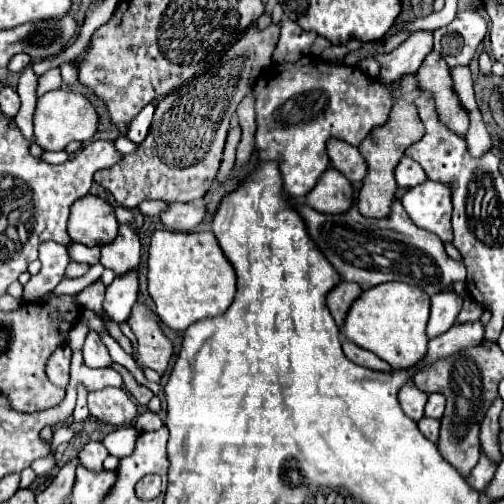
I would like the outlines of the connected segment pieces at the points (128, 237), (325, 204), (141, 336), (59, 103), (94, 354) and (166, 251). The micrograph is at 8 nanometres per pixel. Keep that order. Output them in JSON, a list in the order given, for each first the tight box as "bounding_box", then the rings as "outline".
[{"bounding_box":[100,225,140,277],"outline":[[[120,225],[118,237],[112,243],[102,247],[100,263],[106,269],[112,269],[116,273],[116,277],[120,277],[120,275],[136,269],[138,261],[140,261],[138,235],[128,225]]]},{"bounding_box":[306,167,354,215],"outline":[[[328,167],[314,189],[306,195],[306,205],[326,215],[336,215],[342,211],[346,213],[354,205],[352,183],[334,167]]]},{"bounding_box":[128,303,172,373],"outline":[[[136,303],[128,325],[138,339],[138,361],[156,373],[164,373],[172,357],[172,343],[158,327],[156,315],[144,303]]]},{"bounding_box":[34,89,98,151],"outline":[[[56,89],[56,91],[48,91],[44,97],[38,99],[34,113],[34,135],[36,135],[36,143],[44,151],[62,151],[72,141],[86,143],[94,137],[96,131],[98,131],[96,107],[82,93],[70,89]]]},{"bounding_box":[82,331,112,369],"outline":[[[90,331],[88,333],[82,351],[84,351],[84,361],[86,361],[88,367],[104,369],[104,367],[110,367],[112,365],[110,353],[108,353],[106,345],[102,343],[102,339],[100,339],[100,335],[96,331]]]},{"bounding_box":[148,229,236,331],"outline":[[[162,229],[156,231],[150,241],[148,293],[162,323],[174,331],[184,331],[188,325],[204,317],[222,315],[228,309],[236,293],[236,275],[212,233]]]}]

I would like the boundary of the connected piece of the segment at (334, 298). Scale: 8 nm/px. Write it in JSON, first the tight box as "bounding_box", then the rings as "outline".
{"bounding_box":[328,281,362,329],"outline":[[[342,281],[328,293],[328,309],[330,309],[338,329],[342,329],[344,317],[348,315],[346,311],[352,307],[352,301],[356,301],[356,297],[360,297],[360,293],[362,293],[360,285],[348,283],[348,281]]]}

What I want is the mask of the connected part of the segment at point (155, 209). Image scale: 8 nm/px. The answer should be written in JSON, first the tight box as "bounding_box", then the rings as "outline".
{"bounding_box":[138,201,166,215],"outline":[[[142,201],[140,205],[138,205],[138,211],[142,213],[142,215],[158,215],[162,209],[166,209],[166,203],[162,203],[162,201]]]}

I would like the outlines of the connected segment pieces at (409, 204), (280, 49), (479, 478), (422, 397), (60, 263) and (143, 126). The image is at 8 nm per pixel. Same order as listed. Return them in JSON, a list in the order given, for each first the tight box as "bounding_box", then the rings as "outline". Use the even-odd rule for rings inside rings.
[{"bounding_box":[402,181,452,243],"outline":[[[424,181],[416,185],[402,197],[402,207],[406,209],[408,217],[426,231],[436,233],[444,243],[452,241],[452,191],[444,183]]]},{"bounding_box":[274,18,316,63],"outline":[[[285,18],[282,21],[282,35],[278,41],[278,47],[274,51],[276,63],[292,63],[300,57],[308,55],[308,47],[314,43],[316,33],[300,29],[294,21]]]},{"bounding_box":[466,453,496,493],"outline":[[[482,453],[482,457],[480,457],[480,463],[472,469],[472,473],[470,473],[470,477],[466,479],[474,489],[478,489],[480,493],[488,487],[488,483],[492,481],[492,477],[494,477],[494,471],[496,471],[496,465],[490,461],[490,459],[486,459],[486,455]]]},{"bounding_box":[398,381,426,421],"outline":[[[406,381],[400,391],[398,391],[398,401],[400,401],[400,407],[402,411],[414,419],[414,421],[420,421],[424,417],[424,405],[426,405],[426,393],[416,389],[416,385],[412,381]]]},{"bounding_box":[22,241,72,301],"outline":[[[44,241],[38,251],[41,270],[37,275],[31,276],[24,285],[24,295],[22,295],[24,301],[36,301],[52,293],[54,287],[64,278],[66,265],[72,261],[66,247],[54,241]]]},{"bounding_box":[126,105,154,143],"outline":[[[146,105],[130,123],[128,123],[128,129],[126,129],[126,137],[132,141],[132,143],[140,143],[144,141],[150,125],[152,125],[152,115],[154,115],[154,105]]]}]

